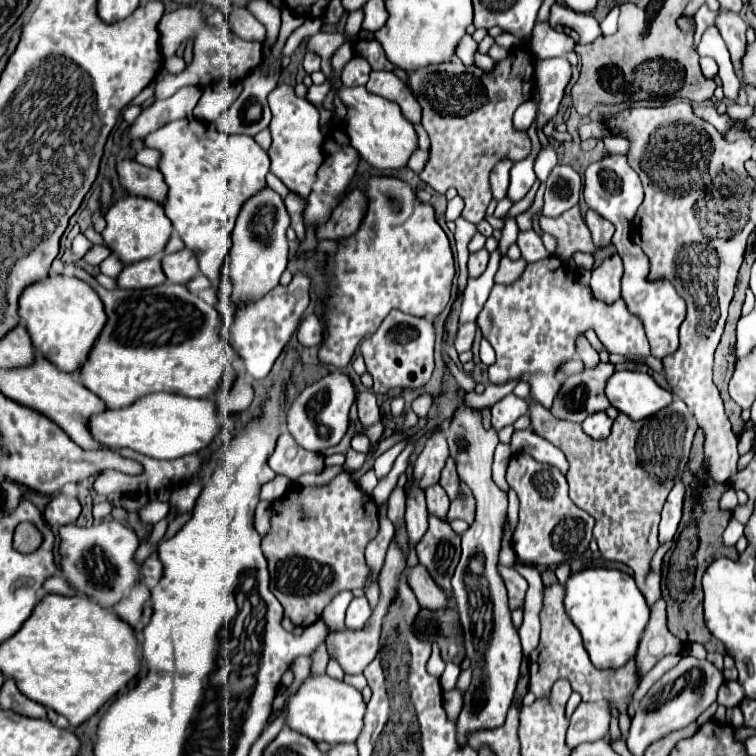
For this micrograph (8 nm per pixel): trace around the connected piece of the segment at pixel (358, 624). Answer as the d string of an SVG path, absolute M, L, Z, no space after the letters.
M356 597L348 611L346 611L346 627L348 629L362 629L364 623L368 621L370 617L370 605L368 605L368 599L366 597Z

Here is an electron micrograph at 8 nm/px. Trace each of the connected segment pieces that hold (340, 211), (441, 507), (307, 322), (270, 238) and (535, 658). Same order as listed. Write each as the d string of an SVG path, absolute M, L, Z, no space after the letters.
M362 189L350 191L342 203L334 209L330 221L322 227L318 227L316 237L318 239L346 239L352 237L362 223L362 217L366 215L366 193Z
M440 483L430 485L430 489L426 489L426 503L428 503L430 513L434 513L440 519L446 519L450 501L448 501L448 495L446 495L446 491L444 491L444 487Z
M315 314L305 316L298 327L296 337L305 347L318 346L323 338L323 328L320 319Z
M260 189L242 205L242 213L238 213L238 221L232 233L232 251L228 257L228 263L224 265L222 277L230 279L234 285L234 293L230 299L222 299L218 303L218 311L222 315L222 337L230 341L228 325L234 309L248 301L266 295L270 289L274 289L280 283L280 275L286 269L288 263L288 241L286 241L286 229L290 227L290 215L286 211L284 201L266 189Z
M560 583L546 587L544 609L540 613L540 621L542 621L540 645L534 651L534 655L530 655L530 691L536 697L544 697L550 693L550 687L554 685L556 679L566 677L572 683L572 689L582 695L582 701L606 699L616 709L620 709L620 731L622 735L626 735L626 729L630 729L630 717L626 713L626 707L632 699L632 689L638 685L634 661L630 661L628 667L622 667L622 669L596 669L590 663L590 657L582 645L582 637L576 625L570 623L570 617L566 617L564 597L566 597L566 591Z

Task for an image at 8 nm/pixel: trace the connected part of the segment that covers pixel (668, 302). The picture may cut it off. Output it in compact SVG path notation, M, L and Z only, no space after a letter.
M628 229L615 231L611 242L620 255L624 265L622 299L626 301L630 313L638 315L638 317L644 321L646 337L648 337L648 341L650 341L650 351L652 351L652 355L658 357L658 359L662 359L662 357L666 357L666 355L670 355L670 353L674 353L674 351L678 349L678 327L680 327L680 323L682 323L684 317L686 317L684 299L676 293L676 289L672 287L670 281L662 279L662 281L650 283L650 281L646 279L646 277L648 277L648 257L646 257L644 251L631 240L630 235L628 235Z

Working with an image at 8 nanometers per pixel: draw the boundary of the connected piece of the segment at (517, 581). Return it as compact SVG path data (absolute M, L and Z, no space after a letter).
M500 565L500 575L508 587L508 595L510 595L510 609L516 609L518 605L524 603L524 593L528 587L528 581L520 577L520 573L516 569L508 569Z

